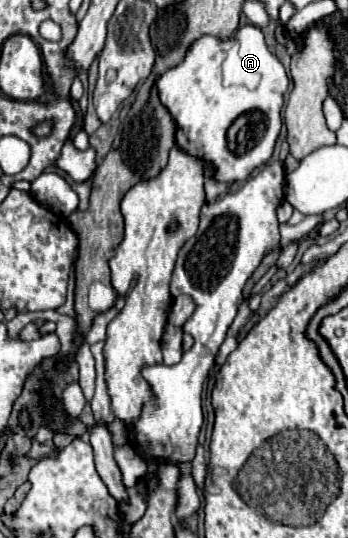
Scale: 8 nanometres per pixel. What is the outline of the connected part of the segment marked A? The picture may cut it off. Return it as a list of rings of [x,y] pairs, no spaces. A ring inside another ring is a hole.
[[[240,27],[228,41],[200,37],[186,59],[160,75],[156,85],[178,125],[176,143],[190,155],[210,161],[216,169],[216,181],[246,181],[256,167],[272,157],[290,79],[284,65],[268,51],[258,27]]]

